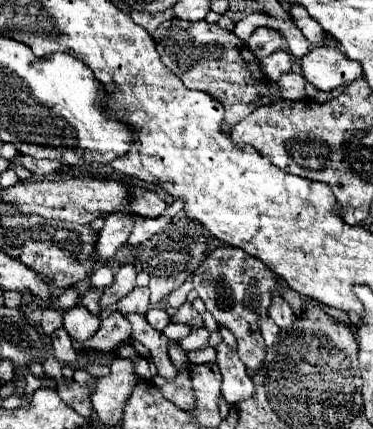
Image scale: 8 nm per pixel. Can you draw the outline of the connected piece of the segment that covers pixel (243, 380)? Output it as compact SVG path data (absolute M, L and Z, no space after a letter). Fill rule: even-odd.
M224 341L216 347L216 363L222 373L222 393L228 403L246 401L246 397L254 395L254 383L246 375L238 353Z

